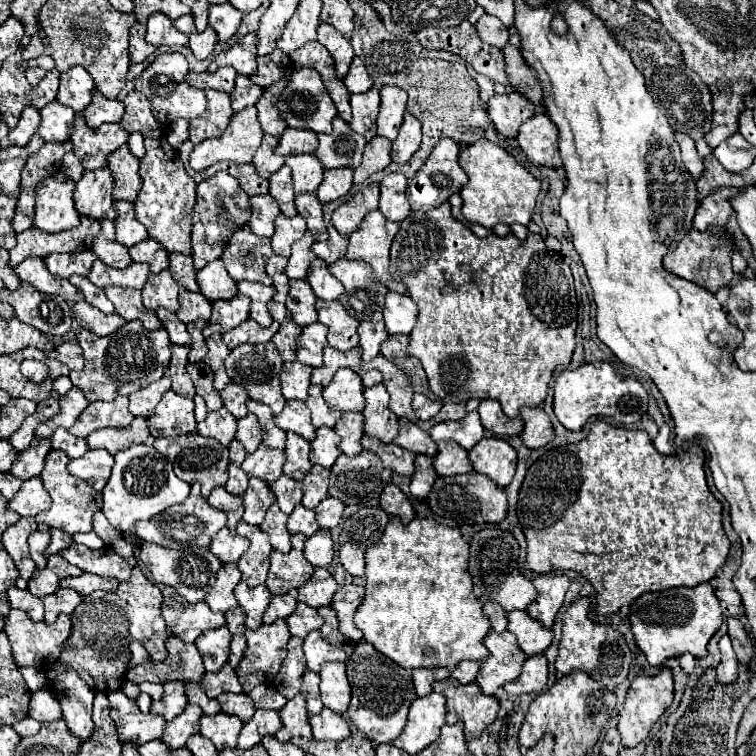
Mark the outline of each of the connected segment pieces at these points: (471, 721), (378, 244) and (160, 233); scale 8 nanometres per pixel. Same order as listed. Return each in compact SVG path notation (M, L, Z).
M442 681L434 685L434 691L446 697L446 707L452 709L456 719L464 725L468 741L480 737L480 733L498 717L500 701L494 695L484 695L476 683L460 685L456 681Z
M370 211L360 229L348 237L348 253L346 259L362 259L372 265L374 275L384 283L390 291L406 293L404 283L394 281L388 271L390 245L394 235L398 233L398 223L386 219L382 211Z
M146 139L146 155L142 157L142 165L140 165L140 175L142 175L142 189L138 193L136 199L136 217L138 221L146 227L148 235L152 239L158 239L158 243L162 243L166 247L168 253L184 253L184 255L192 255L192 245L190 245L190 233L192 233L192 209L196 203L196 181L184 171L184 165L180 161L178 151L166 141L166 139Z

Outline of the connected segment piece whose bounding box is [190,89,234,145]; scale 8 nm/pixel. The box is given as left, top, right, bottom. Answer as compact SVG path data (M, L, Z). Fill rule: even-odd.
M208 89L206 99L208 99L206 111L200 117L190 119L190 141L194 145L202 143L204 139L222 135L224 129L228 127L232 115L234 115L234 111L230 107L230 95L228 93Z

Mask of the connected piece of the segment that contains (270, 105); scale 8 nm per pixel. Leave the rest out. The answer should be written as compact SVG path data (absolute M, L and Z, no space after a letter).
M286 77L286 79L282 79L282 81L274 83L272 87L264 89L262 99L256 103L258 119L260 119L260 123L262 123L262 131L268 133L268 135L280 137L282 131L288 127L286 121L280 119L280 111L278 111L278 107L276 107L278 97L280 97L280 93L284 91L284 87L288 85L288 81L290 81L290 77Z

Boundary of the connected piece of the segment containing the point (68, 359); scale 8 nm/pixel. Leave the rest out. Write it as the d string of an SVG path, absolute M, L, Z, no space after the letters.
M66 341L62 345L58 345L54 351L46 353L50 359L56 359L60 363L64 363L68 369L72 371L82 371L84 367L84 355L82 355L82 349L78 347L78 343L72 343L72 341Z

